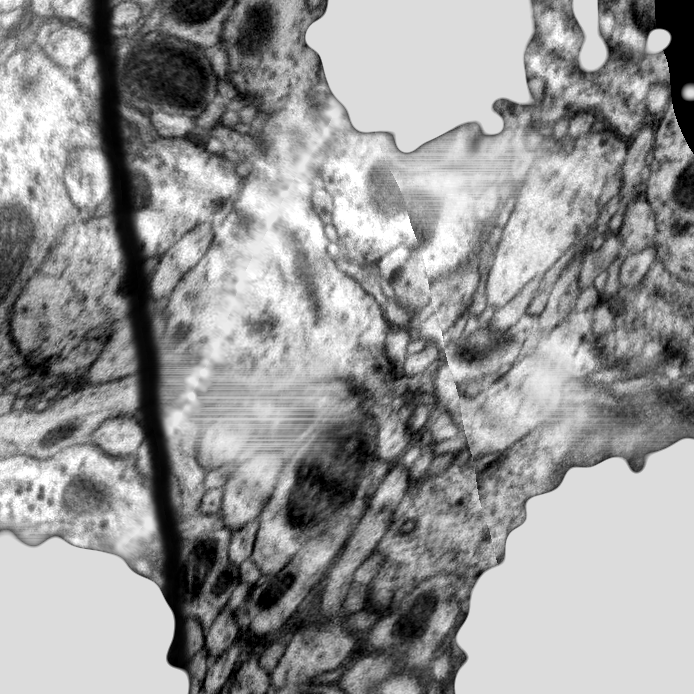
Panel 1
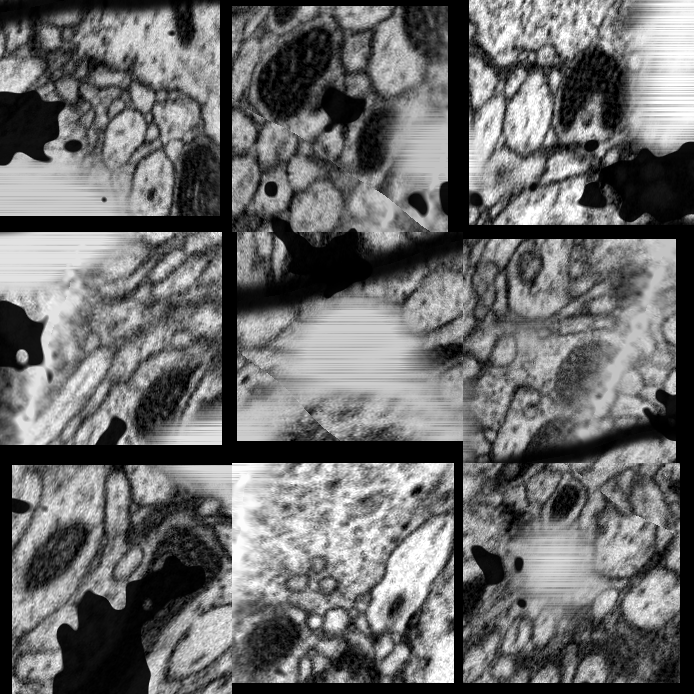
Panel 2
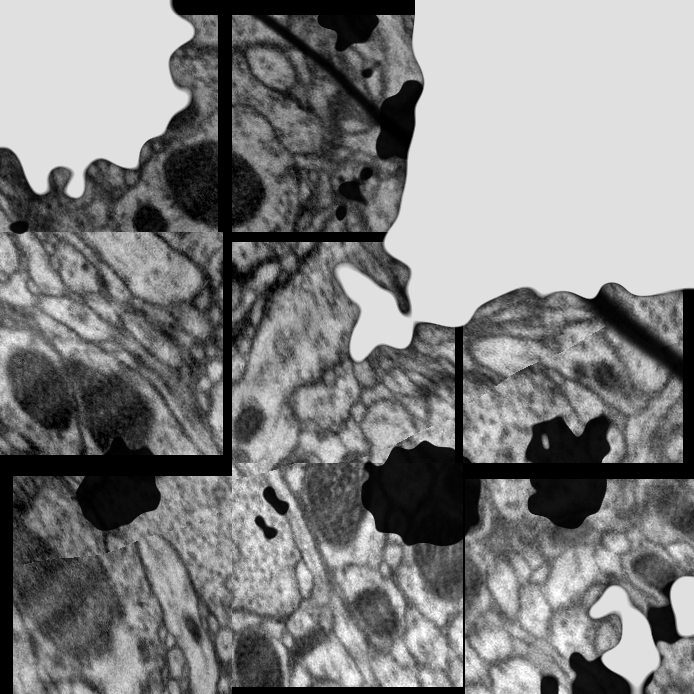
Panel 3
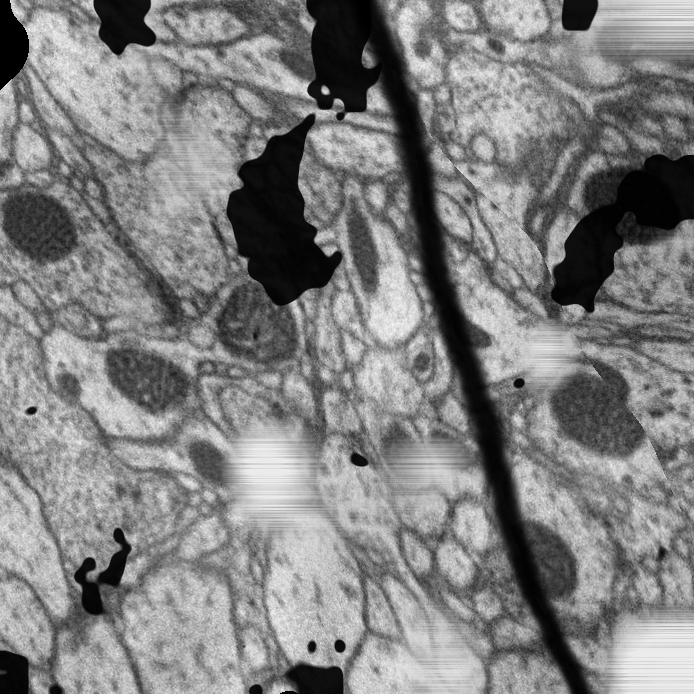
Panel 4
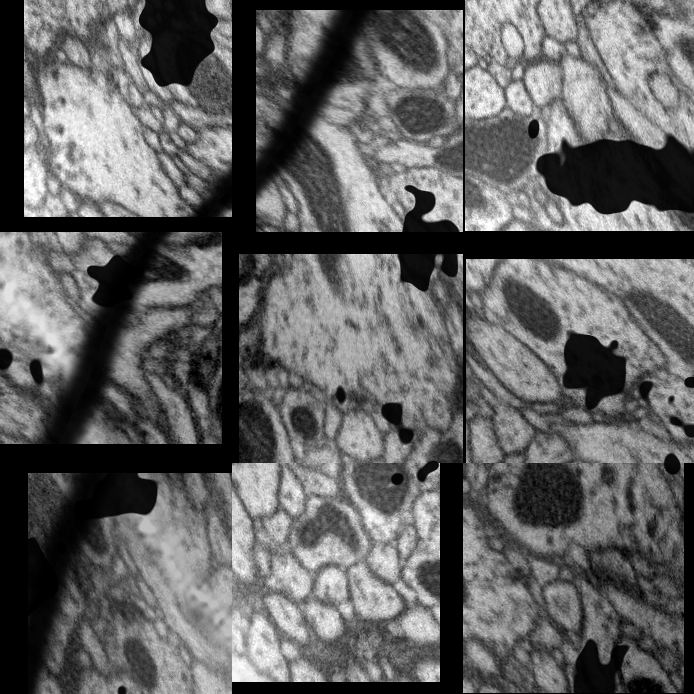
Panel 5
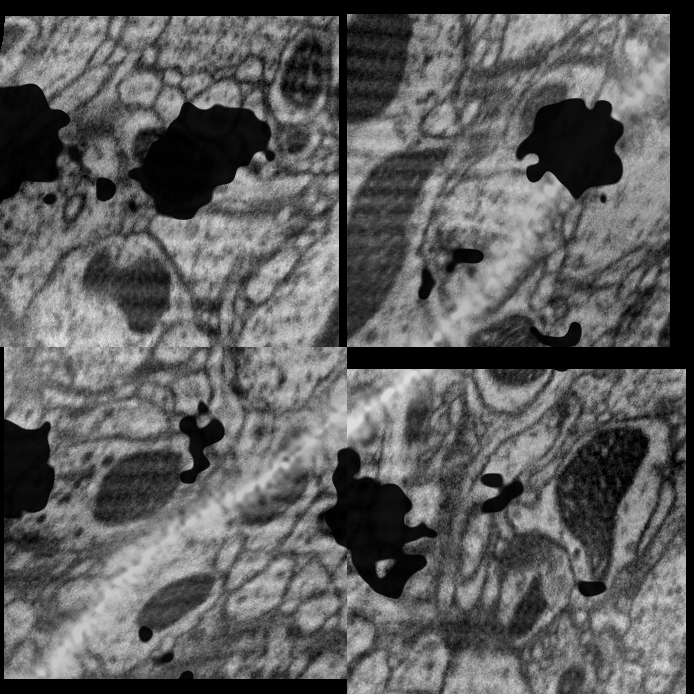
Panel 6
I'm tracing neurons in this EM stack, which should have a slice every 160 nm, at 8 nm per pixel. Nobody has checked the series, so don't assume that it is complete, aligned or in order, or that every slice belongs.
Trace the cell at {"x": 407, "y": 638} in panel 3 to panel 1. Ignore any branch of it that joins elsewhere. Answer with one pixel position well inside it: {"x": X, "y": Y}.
{"x": 224, "y": 631}

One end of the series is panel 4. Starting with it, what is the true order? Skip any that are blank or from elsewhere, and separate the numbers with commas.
4, 6, 5, 1, 2, 3

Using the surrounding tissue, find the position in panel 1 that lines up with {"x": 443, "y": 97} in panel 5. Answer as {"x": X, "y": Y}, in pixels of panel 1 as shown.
{"x": 142, "y": 66}

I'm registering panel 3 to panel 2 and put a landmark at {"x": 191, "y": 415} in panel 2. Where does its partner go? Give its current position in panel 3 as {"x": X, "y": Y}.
{"x": 66, "y": 400}

